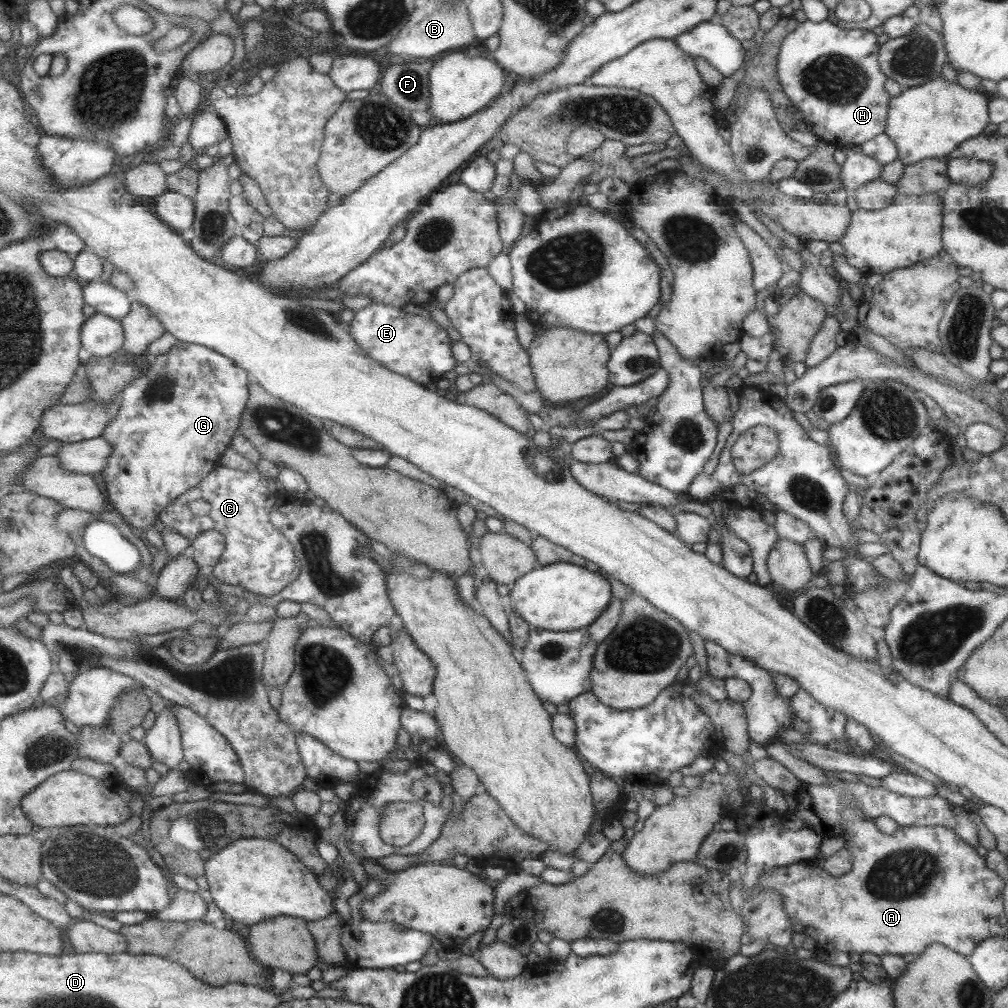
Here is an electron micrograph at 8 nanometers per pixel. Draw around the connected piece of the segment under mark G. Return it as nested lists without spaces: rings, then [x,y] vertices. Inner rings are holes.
[[[179,341],[171,349],[171,352],[167,354],[151,356],[149,366],[148,371],[143,376],[138,376],[123,390],[117,414],[102,434],[113,447],[107,468],[102,471],[102,477],[106,482],[106,494],[109,496],[109,501],[111,501],[113,508],[119,512],[119,515],[124,518],[124,521],[127,524],[131,524],[131,526],[135,526],[135,528],[141,530],[141,532],[143,532],[143,530],[146,532],[150,528],[153,528],[157,519],[160,519],[160,515],[168,509],[171,503],[182,495],[185,495],[189,490],[200,485],[200,483],[204,481],[205,478],[208,478],[208,475],[217,468],[218,460],[221,460],[223,452],[227,450],[227,447],[231,446],[233,437],[239,433],[242,421],[241,417],[243,417],[250,397],[250,384],[253,379],[248,370],[241,368],[232,358],[229,358],[228,355],[221,354],[202,344],[183,341]]]

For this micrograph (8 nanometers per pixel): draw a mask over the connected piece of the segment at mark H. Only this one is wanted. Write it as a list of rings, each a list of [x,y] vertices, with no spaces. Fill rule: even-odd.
[[[805,20],[789,32],[780,44],[777,54],[777,78],[781,90],[790,102],[802,112],[803,122],[811,126],[817,140],[833,143],[838,147],[859,146],[873,136],[884,132],[890,96],[883,89],[887,79],[877,65],[877,36],[861,29],[843,29],[827,20]]]

